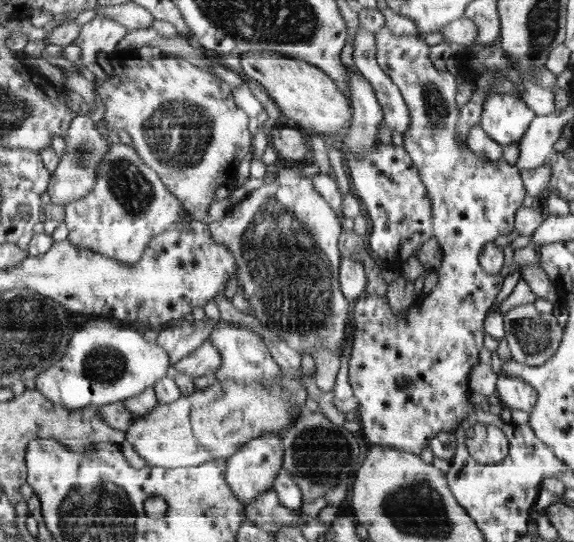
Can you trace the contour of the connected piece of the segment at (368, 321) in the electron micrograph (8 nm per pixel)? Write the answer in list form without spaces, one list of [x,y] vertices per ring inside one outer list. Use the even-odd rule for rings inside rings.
[[[383,26],[377,31],[375,36],[376,44],[378,44],[378,64],[382,67],[382,70],[394,80],[396,85],[400,87],[408,109],[410,109],[410,128],[408,128],[406,134],[403,135],[404,147],[421,172],[422,180],[427,187],[430,199],[432,199],[434,238],[438,241],[443,256],[441,267],[438,271],[440,279],[438,279],[434,291],[422,300],[421,307],[413,306],[412,310],[410,310],[406,316],[396,316],[390,306],[387,295],[370,295],[366,293],[355,301],[354,317],[356,320],[356,334],[354,336],[354,344],[352,344],[351,358],[349,360],[348,380],[360,406],[357,412],[361,426],[360,434],[364,436],[365,440],[373,444],[380,444],[380,446],[390,446],[390,448],[398,448],[398,450],[406,450],[406,452],[419,455],[426,450],[426,446],[429,446],[430,438],[438,436],[441,432],[454,433],[454,430],[457,429],[457,426],[462,420],[468,417],[470,412],[472,412],[473,404],[468,402],[468,372],[471,371],[473,366],[479,363],[478,355],[483,347],[482,336],[484,336],[485,330],[484,314],[486,314],[486,308],[494,302],[494,296],[498,294],[503,280],[502,277],[485,274],[485,272],[481,270],[477,259],[481,255],[481,250],[485,247],[486,243],[494,241],[498,236],[510,235],[510,233],[514,231],[513,219],[516,217],[517,211],[522,208],[525,188],[521,174],[514,165],[510,166],[509,163],[505,163],[501,159],[496,160],[496,162],[486,162],[484,158],[478,158],[473,151],[468,150],[466,143],[462,144],[462,142],[460,142],[460,146],[458,146],[457,126],[461,116],[461,110],[456,110],[456,106],[454,106],[456,82],[454,82],[454,76],[448,73],[448,71],[440,71],[434,68],[432,60],[428,57],[428,54],[430,54],[430,45],[426,44],[418,35],[398,36],[392,33],[386,26]]]

